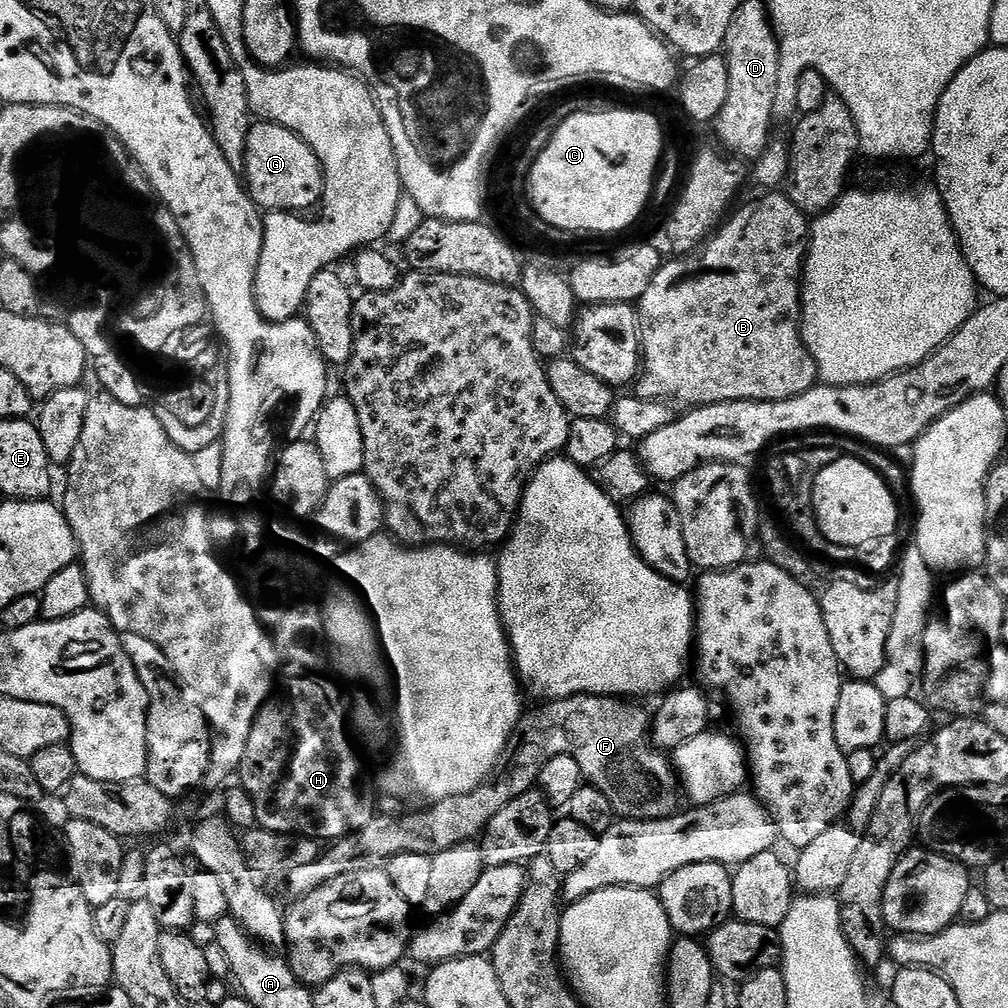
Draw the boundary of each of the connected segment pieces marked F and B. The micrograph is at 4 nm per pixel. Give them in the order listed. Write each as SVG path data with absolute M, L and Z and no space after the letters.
M571 696L570 698L562 698L561 700L549 700L541 703L540 708L536 708L533 712L525 711L521 715L520 720L516 723L516 729L512 731L511 738L506 742L506 746L502 750L502 754L498 758L498 762L490 770L490 774L486 774L486 778L482 782L478 782L478 786L474 786L474 790L470 790L466 794L454 794L454 798L442 798L442 802L434 802L433 804L421 807L421 812L408 812L405 816L384 816L377 814L374 818L370 818L370 822L366 822L366 826L362 826L362 830L351 832L349 836L343 836L340 840L335 841L331 846L325 847L320 853L320 857L314 862L310 862L310 866L298 866L298 870L289 872L286 877L288 888L293 893L293 897L299 898L306 896L318 890L320 886L326 886L328 882L334 878L338 878L342 874L350 874L354 870L366 870L367 868L384 868L390 858L394 858L394 854L426 854L434 857L442 854L442 850L450 850L459 844L467 844L475 841L477 838L483 837L484 831L490 826L490 821L494 819L499 812L502 811L502 806L509 804L514 798L518 798L522 794L533 791L537 787L540 775L542 774L542 766L546 766L546 762L550 762L550 758L558 758L558 754L570 754L570 758L575 758L578 766L582 766L582 774L587 783L593 784L598 790L602 790L602 794L606 794L606 798L610 798L610 806L614 806L614 810L618 813L621 820L665 820L676 815L681 811L682 804L682 789L679 779L676 775L676 769L673 761L668 760L663 751L657 750L650 739L650 712L644 708L639 708L639 703L629 702L624 698L614 696Z
M768 190L760 195L764 196L750 201L745 208L737 207L734 215L725 219L717 227L711 239L695 254L672 258L676 260L670 261L669 264L668 261L661 263L658 274L654 274L650 286L646 286L646 294L642 294L638 301L638 311L642 321L642 375L635 385L635 395L647 400L671 398L677 405L699 406L735 400L785 400L794 398L798 394L806 394L806 390L816 387L818 383L816 363L810 350L804 345L802 331L802 277L804 259L808 256L810 220L804 211L794 206L794 202L783 191Z

